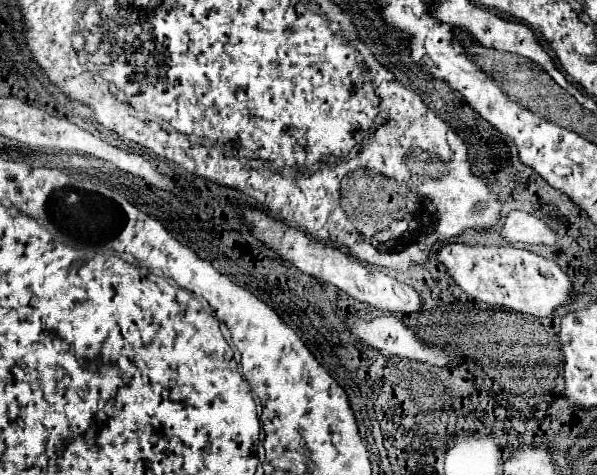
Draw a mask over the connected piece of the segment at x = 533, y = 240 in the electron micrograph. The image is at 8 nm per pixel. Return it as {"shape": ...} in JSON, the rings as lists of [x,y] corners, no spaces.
{"shape":[[[512,210],[504,226],[500,230],[500,236],[512,244],[522,242],[522,244],[554,244],[554,232],[536,216],[522,212],[522,210]]]}

